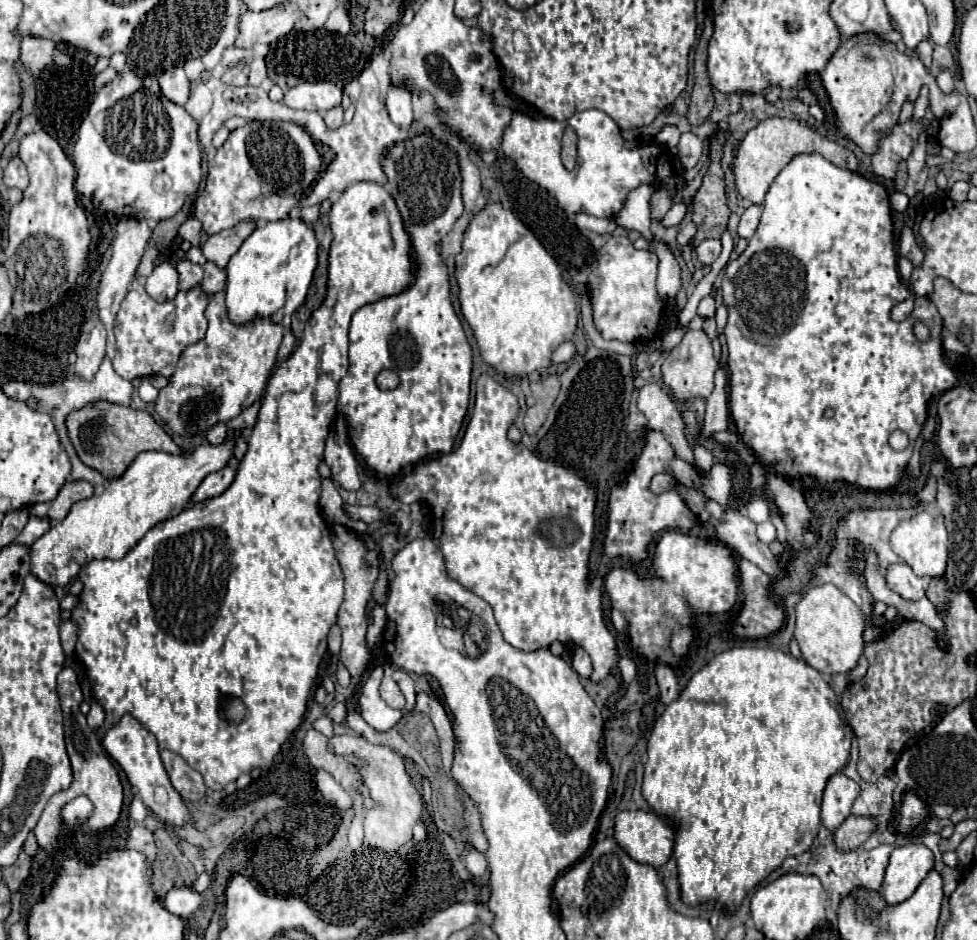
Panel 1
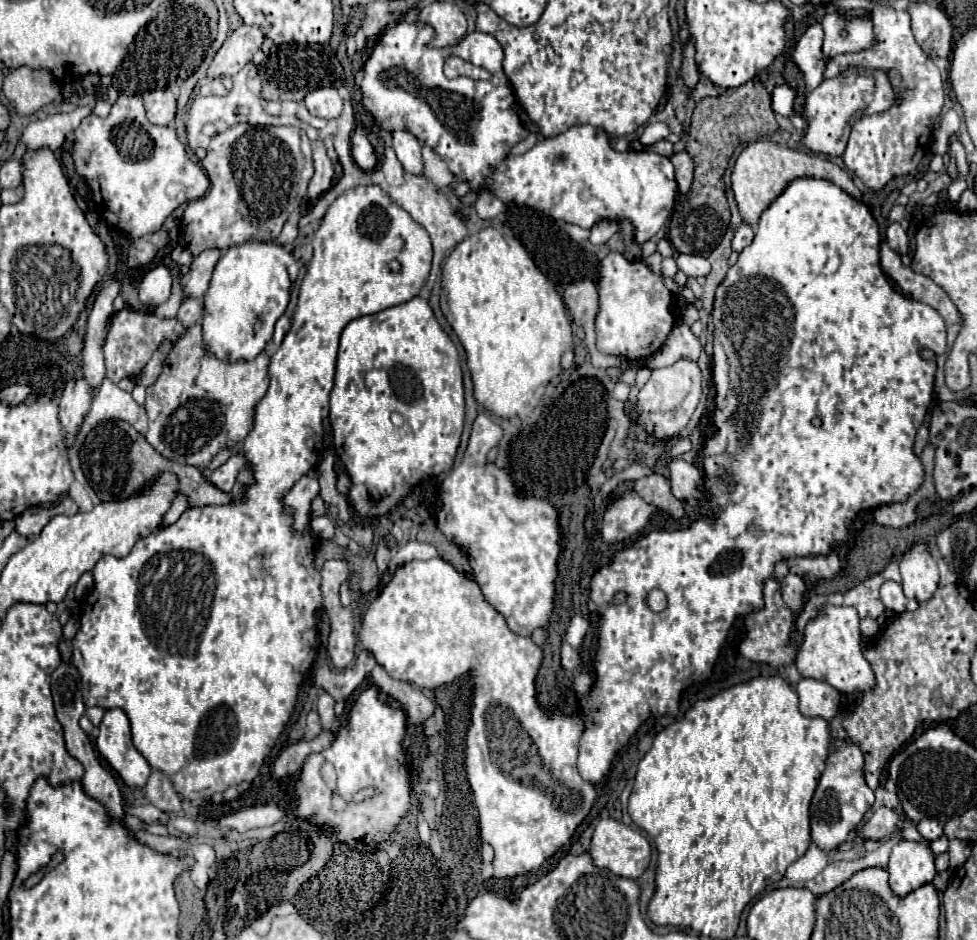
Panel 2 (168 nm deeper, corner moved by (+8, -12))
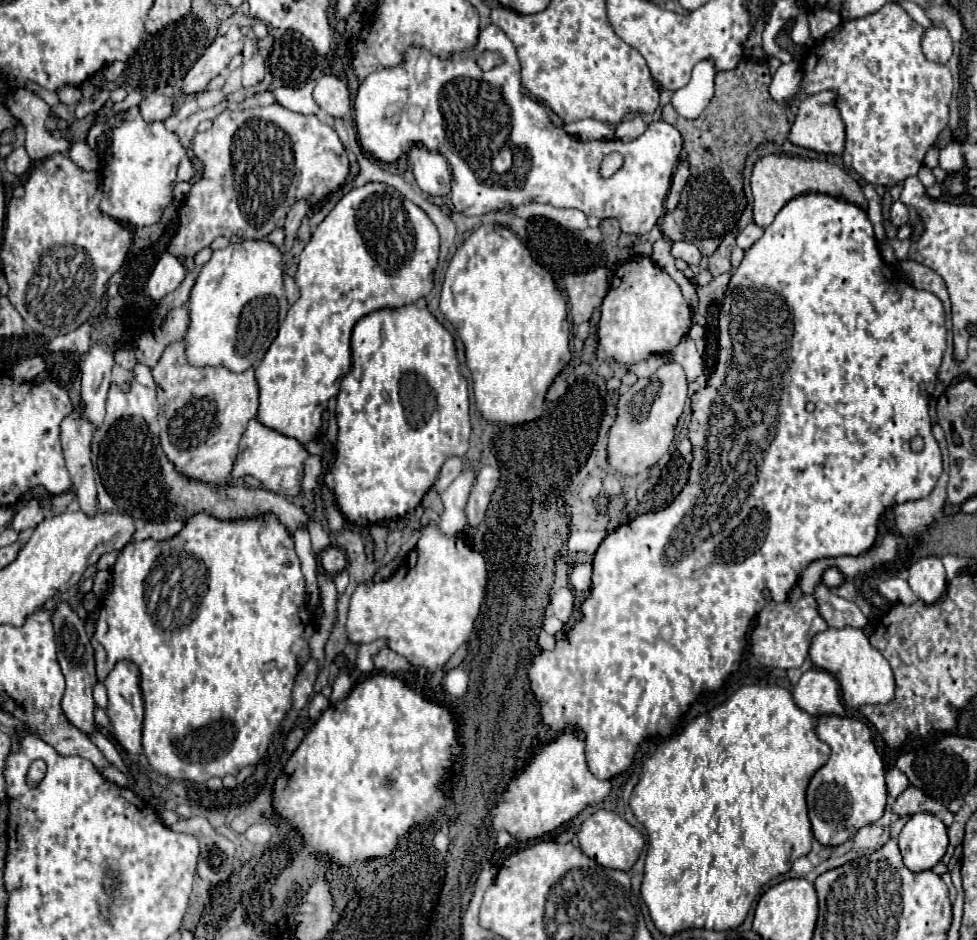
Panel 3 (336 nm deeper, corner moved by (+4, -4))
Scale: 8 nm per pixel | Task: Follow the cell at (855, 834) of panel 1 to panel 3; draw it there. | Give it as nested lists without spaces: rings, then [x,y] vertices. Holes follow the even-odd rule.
[[[908,787],[902,795],[898,795],[898,799],[892,805],[892,813],[896,813],[898,817],[910,817],[924,811],[936,813],[936,811],[946,811],[946,807],[942,803],[936,803],[934,799],[928,799],[916,787]]]

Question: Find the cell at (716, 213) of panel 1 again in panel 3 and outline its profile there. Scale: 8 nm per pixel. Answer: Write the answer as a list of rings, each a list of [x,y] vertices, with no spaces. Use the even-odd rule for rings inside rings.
[[[740,61],[736,71],[718,71],[714,83],[716,93],[698,119],[688,121],[680,117],[672,105],[662,109],[662,119],[682,133],[692,175],[684,187],[678,207],[662,217],[660,229],[672,241],[694,243],[704,257],[710,257],[718,249],[724,235],[736,227],[746,207],[742,167],[748,151],[764,141],[782,145],[790,133],[784,107],[774,103],[768,95],[770,73],[766,63]]]

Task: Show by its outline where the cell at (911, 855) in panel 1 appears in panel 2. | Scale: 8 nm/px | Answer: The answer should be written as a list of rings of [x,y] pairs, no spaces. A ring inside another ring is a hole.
[[[902,839],[898,845],[892,847],[888,871],[890,871],[890,885],[894,893],[900,897],[930,883],[936,875],[930,843]]]

